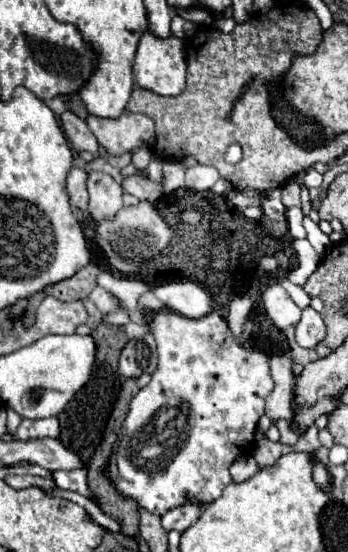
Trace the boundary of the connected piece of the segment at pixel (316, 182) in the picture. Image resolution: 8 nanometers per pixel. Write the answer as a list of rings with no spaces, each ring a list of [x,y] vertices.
[[[306,168],[306,174],[304,174],[304,176],[296,174],[296,176],[290,178],[290,182],[298,182],[298,184],[304,184],[304,186],[308,186],[308,188],[320,188],[320,184],[322,184],[322,174],[318,174],[314,168]]]

